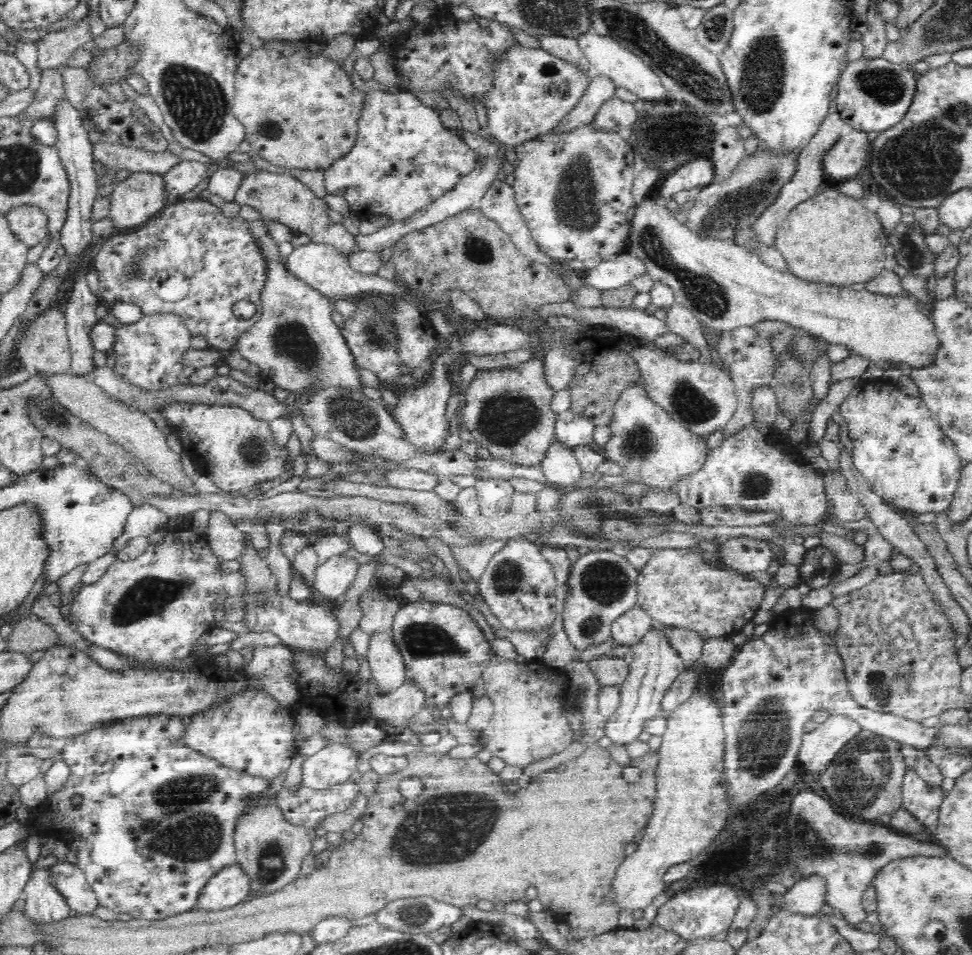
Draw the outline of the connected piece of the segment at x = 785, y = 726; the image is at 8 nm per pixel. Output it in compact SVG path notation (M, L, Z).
M803 606L787 609L774 616L771 625L766 634L751 638L740 647L722 677L722 716L726 730L722 773L726 777L726 795L731 802L730 816L760 794L776 788L798 764L804 725L820 708L825 708L829 714L843 714L854 719L863 729L915 749L930 746L938 734L938 725L924 727L921 722L890 716L888 712L872 712L853 699L835 639L818 631L814 611L805 610Z

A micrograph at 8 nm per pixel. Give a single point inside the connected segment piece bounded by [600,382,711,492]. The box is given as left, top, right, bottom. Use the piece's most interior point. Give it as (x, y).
(655, 451)

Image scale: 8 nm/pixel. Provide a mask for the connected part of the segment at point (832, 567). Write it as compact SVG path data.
M822 544L805 552L799 578L811 589L827 586L837 574L841 562Z

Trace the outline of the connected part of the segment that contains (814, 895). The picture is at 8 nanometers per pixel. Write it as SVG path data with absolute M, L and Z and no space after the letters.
M810 875L796 881L781 897L779 908L798 914L816 915L825 904L828 883L822 875Z

